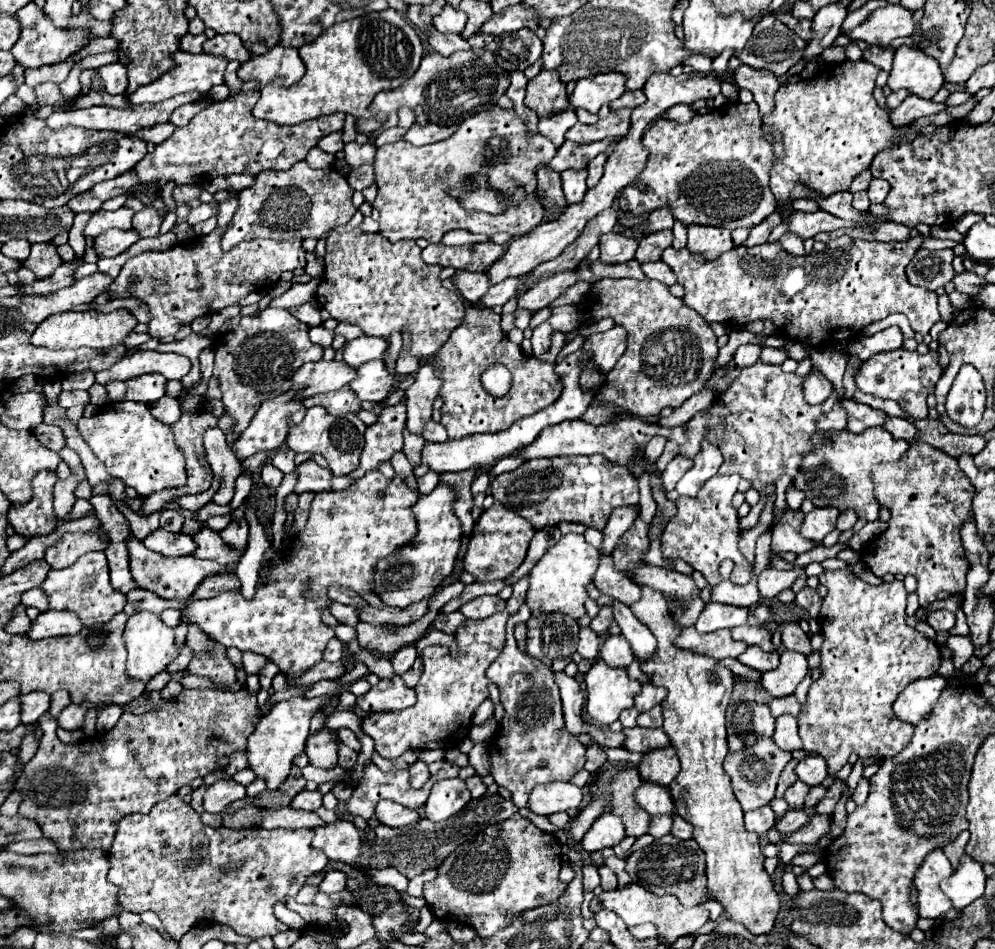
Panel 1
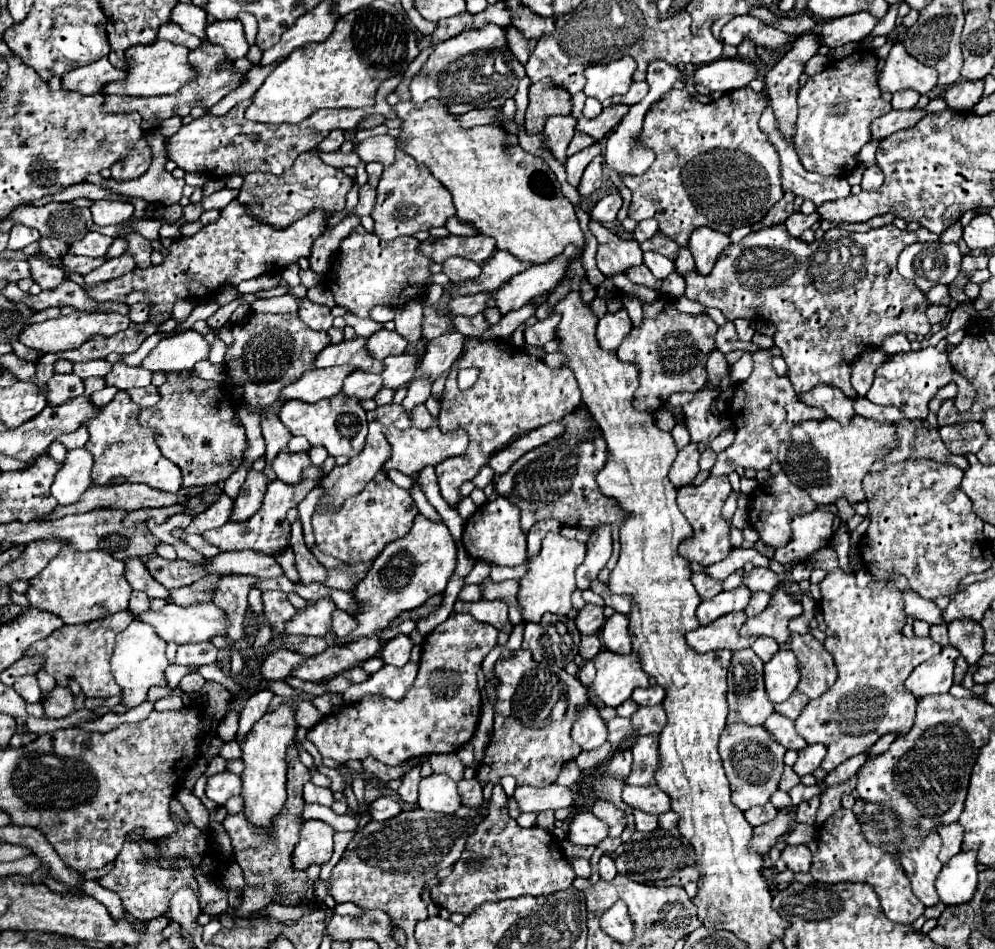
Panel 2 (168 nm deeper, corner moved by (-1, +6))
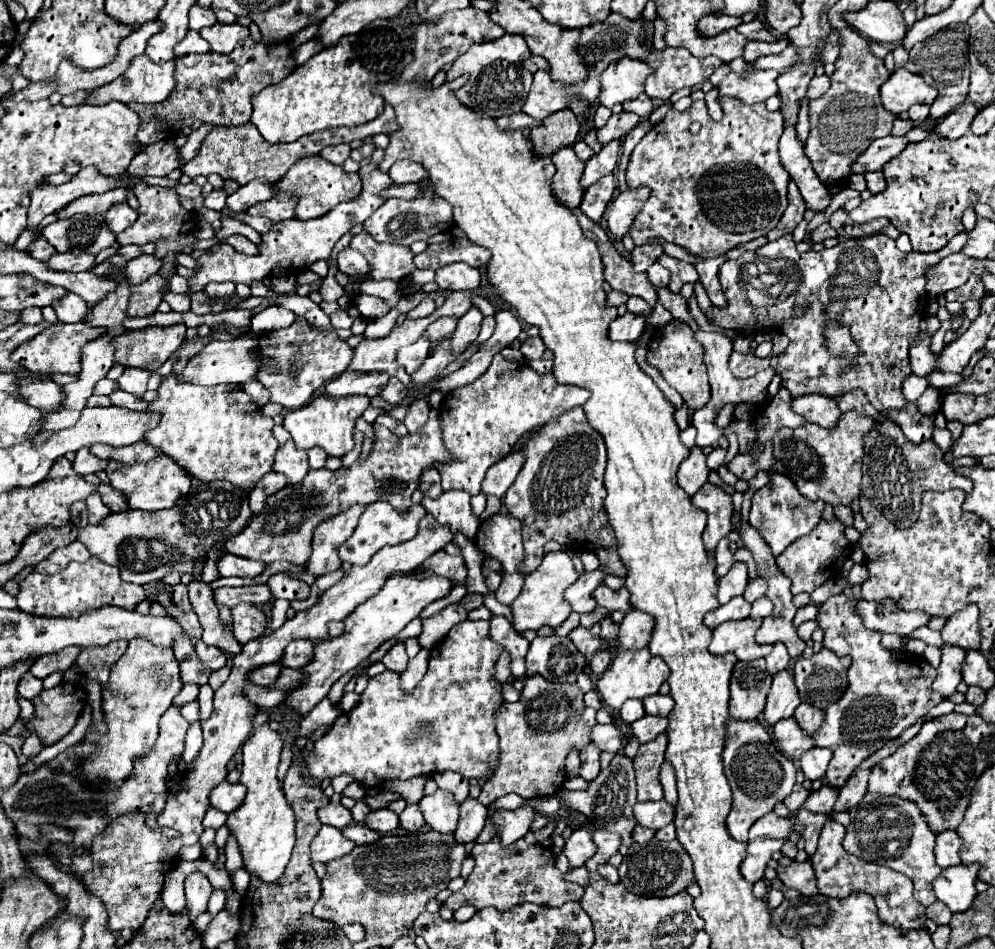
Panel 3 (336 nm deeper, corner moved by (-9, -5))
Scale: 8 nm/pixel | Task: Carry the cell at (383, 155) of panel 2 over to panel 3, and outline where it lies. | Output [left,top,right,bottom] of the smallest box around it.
[389,159,429,185]

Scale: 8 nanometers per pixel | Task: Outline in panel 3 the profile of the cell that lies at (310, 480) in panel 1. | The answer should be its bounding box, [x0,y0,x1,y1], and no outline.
[273,439,309,485]

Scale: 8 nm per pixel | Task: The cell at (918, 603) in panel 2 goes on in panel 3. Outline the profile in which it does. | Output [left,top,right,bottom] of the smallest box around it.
[855,599,931,635]

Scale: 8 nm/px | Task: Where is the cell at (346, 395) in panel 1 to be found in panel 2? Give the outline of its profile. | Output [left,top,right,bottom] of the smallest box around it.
[341,370,381,398]

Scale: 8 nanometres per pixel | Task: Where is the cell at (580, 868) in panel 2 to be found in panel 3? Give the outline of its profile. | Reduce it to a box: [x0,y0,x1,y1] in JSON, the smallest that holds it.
[565,865,589,887]

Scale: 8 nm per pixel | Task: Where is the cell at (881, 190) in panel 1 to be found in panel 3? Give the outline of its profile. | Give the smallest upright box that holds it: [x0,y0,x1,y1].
[865,171,887,195]

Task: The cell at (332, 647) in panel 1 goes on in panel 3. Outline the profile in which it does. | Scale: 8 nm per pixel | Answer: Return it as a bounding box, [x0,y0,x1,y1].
[281,641,313,669]

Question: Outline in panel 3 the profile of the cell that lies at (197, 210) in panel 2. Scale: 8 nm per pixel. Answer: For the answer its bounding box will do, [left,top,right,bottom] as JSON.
[223,235,259,255]

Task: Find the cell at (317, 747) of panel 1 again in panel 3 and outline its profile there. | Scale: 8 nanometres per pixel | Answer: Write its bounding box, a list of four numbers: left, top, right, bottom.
[301,621,503,789]

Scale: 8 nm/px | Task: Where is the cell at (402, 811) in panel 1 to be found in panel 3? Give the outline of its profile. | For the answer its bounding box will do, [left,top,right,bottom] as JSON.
[365,809,399,833]

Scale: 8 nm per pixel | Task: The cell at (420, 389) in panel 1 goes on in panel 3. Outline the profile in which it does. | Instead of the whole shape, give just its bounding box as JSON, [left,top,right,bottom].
[451,305,483,355]

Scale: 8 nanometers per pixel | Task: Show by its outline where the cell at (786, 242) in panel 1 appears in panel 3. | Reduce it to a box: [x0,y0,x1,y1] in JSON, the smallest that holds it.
[811,223,837,243]

